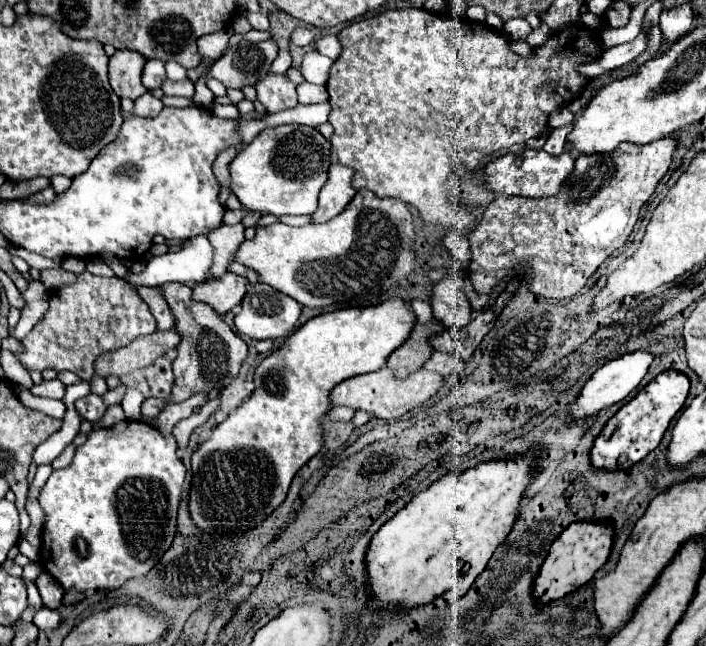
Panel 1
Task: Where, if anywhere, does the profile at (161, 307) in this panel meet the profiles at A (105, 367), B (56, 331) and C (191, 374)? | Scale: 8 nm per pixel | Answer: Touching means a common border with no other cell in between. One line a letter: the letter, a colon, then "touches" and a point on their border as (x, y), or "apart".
A: touches (164, 330)
B: touches (147, 305)
C: touches (167, 304)

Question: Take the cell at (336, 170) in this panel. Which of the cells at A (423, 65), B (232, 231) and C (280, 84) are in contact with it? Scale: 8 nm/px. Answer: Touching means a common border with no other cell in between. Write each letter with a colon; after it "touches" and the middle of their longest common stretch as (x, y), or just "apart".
A: touches (350, 168)
B: apart
C: apart

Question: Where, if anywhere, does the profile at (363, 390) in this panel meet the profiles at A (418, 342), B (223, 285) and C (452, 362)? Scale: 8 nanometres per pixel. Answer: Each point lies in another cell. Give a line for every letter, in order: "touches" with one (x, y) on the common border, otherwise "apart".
A: touches (403, 378)
B: apart
C: touches (436, 372)

